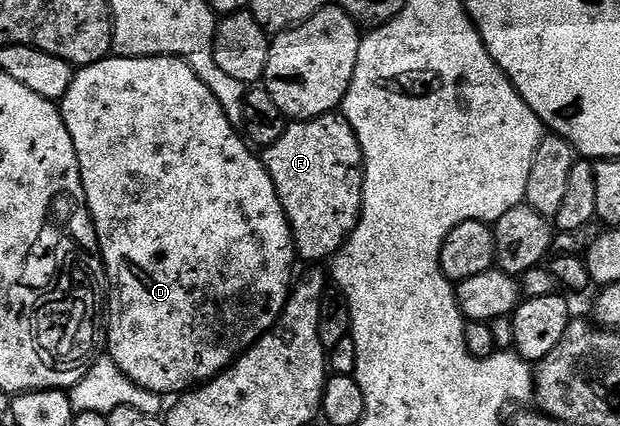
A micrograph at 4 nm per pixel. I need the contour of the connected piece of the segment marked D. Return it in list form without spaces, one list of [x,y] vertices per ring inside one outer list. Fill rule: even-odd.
[[[109,55],[104,61],[84,65],[76,72],[69,91],[62,99],[61,108],[65,119],[65,127],[69,127],[69,135],[73,139],[73,147],[77,151],[77,163],[79,164],[79,174],[83,184],[81,196],[87,201],[87,210],[91,212],[91,222],[95,225],[95,234],[99,240],[99,251],[103,254],[105,281],[109,286],[109,312],[105,317],[105,349],[111,361],[117,363],[117,367],[121,367],[121,371],[126,377],[133,379],[133,383],[137,383],[142,389],[147,389],[156,395],[162,395],[162,393],[179,395],[200,383],[210,381],[212,377],[219,376],[224,369],[231,368],[240,353],[250,349],[263,334],[268,333],[275,326],[275,322],[279,320],[279,316],[283,313],[283,308],[293,288],[291,268],[294,267],[295,261],[297,262],[295,239],[291,235],[291,225],[281,207],[281,199],[273,187],[273,179],[269,175],[269,171],[263,166],[262,160],[256,154],[255,157],[251,154],[253,152],[252,146],[240,136],[236,126],[229,123],[229,119],[223,110],[223,104],[213,95],[213,91],[209,91],[209,87],[205,87],[203,80],[196,75],[195,68],[183,60],[182,57],[121,57]]]

